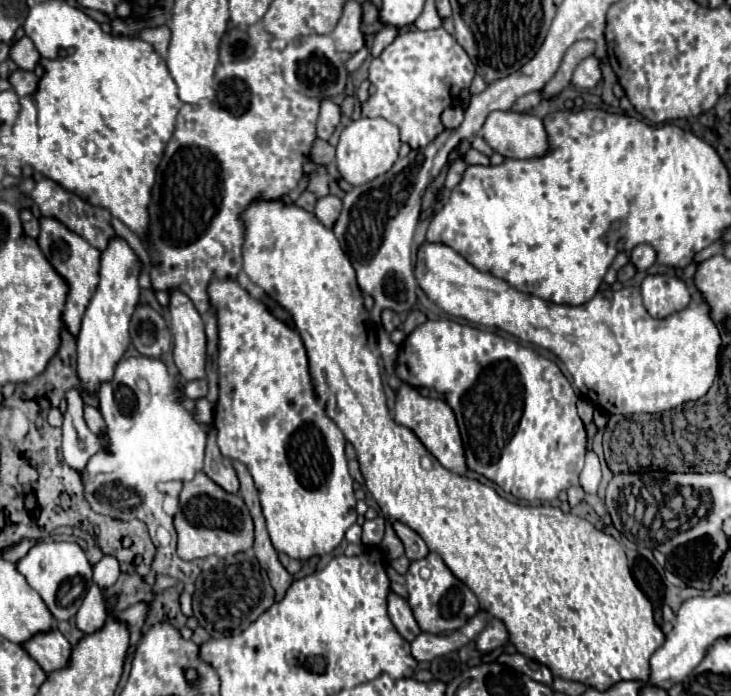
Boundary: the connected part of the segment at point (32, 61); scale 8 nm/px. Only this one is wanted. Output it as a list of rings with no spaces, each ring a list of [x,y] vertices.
[[[23,37],[21,41],[17,41],[13,47],[11,47],[11,55],[9,55],[19,69],[25,69],[25,71],[33,71],[35,65],[39,63],[41,55],[39,51],[35,49],[35,45],[31,43],[29,37]]]

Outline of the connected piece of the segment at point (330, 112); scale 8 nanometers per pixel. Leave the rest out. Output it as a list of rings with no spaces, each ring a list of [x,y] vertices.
[[[329,99],[321,101],[321,113],[319,113],[319,119],[317,119],[317,137],[327,141],[331,137],[333,129],[337,127],[339,119],[341,119],[339,105],[329,101]]]

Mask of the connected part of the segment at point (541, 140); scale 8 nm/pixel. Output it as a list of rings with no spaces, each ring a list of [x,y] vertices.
[[[493,111],[479,131],[493,151],[509,159],[543,157],[549,137],[539,117],[515,111]]]

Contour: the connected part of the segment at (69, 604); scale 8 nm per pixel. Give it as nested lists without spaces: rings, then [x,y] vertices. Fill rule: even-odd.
[[[39,541],[19,563],[17,571],[27,579],[27,583],[41,595],[49,611],[57,621],[67,621],[75,617],[85,591],[91,587],[93,571],[91,563],[85,557],[85,551],[77,543],[57,543],[57,541]]]

